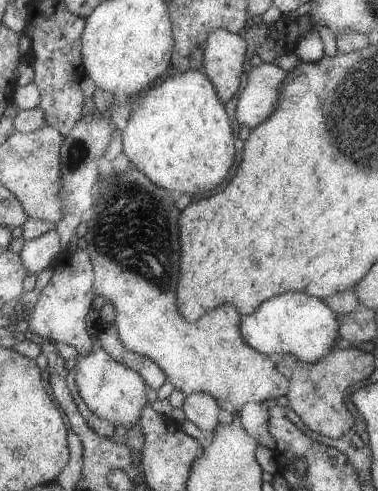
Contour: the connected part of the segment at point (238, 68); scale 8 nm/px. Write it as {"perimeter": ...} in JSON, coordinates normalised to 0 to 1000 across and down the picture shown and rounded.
{"perimeter":[[[566,59],[548,77],[537,145],[566,169],[590,210],[606,208],[648,171],[659,141],[653,102],[651,79],[630,63]]]}

